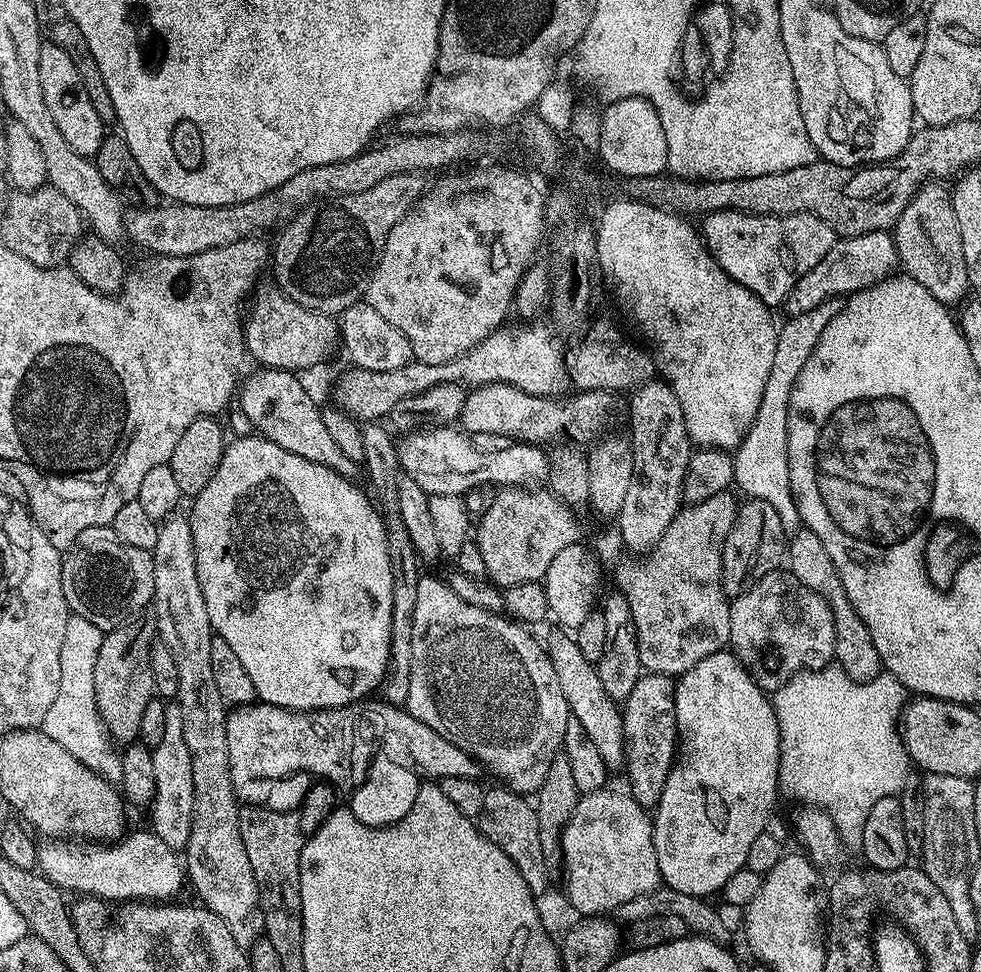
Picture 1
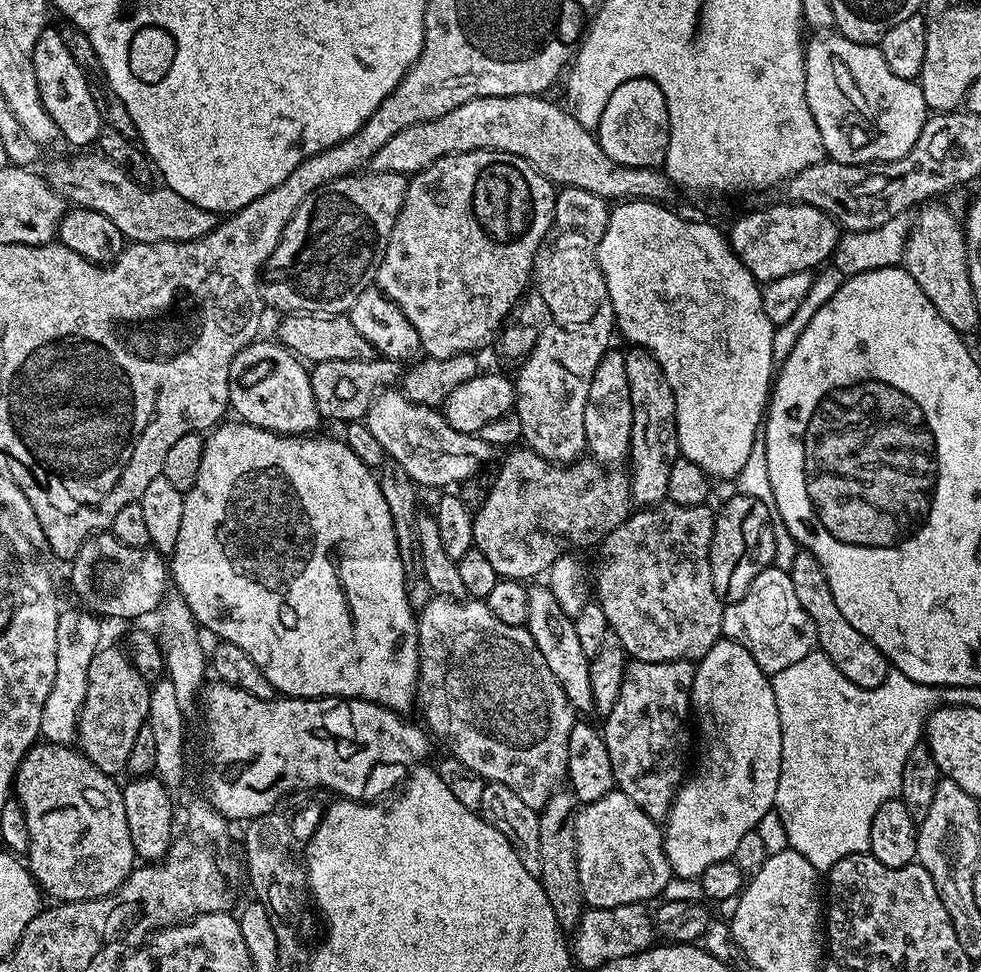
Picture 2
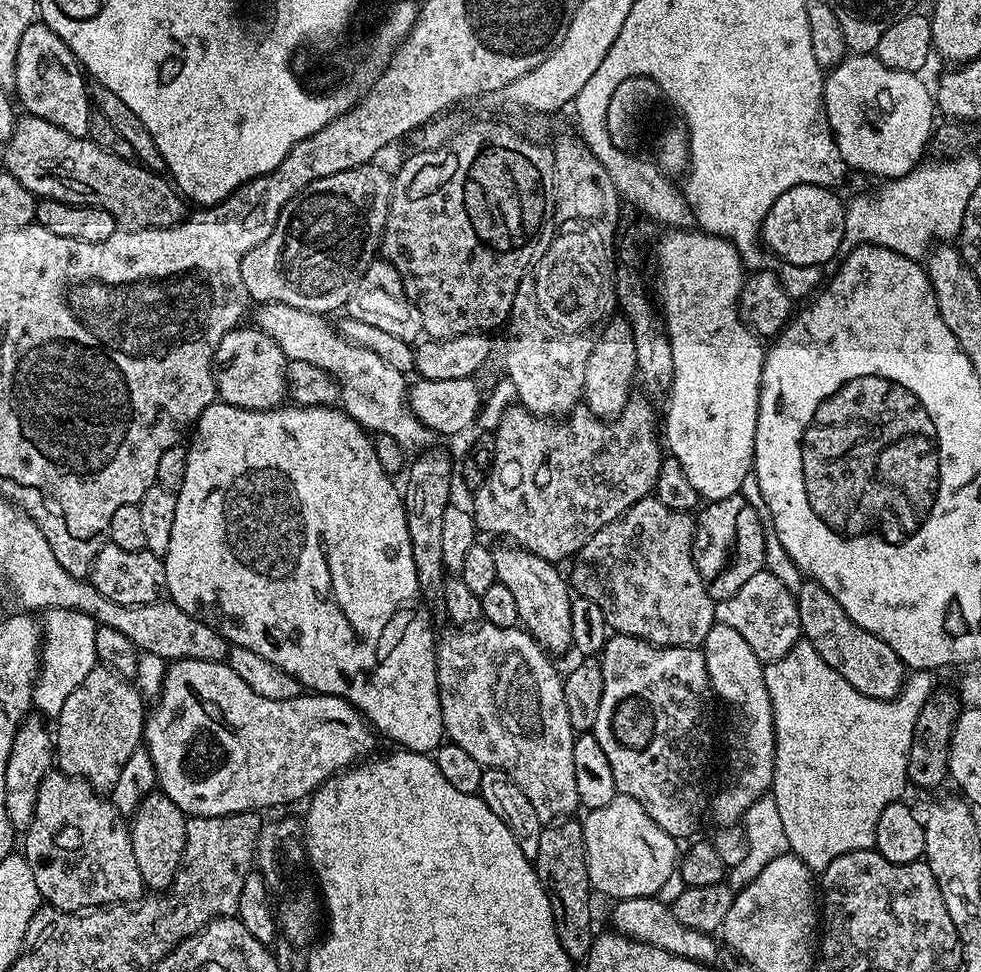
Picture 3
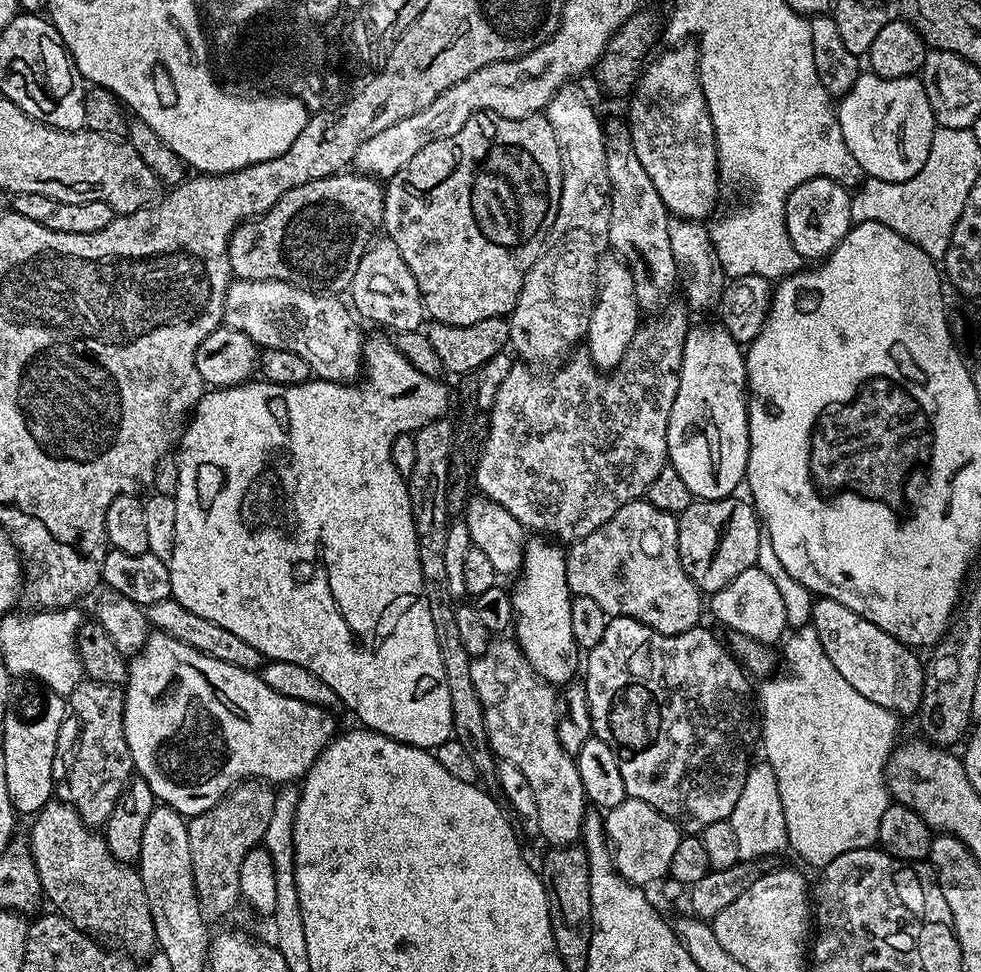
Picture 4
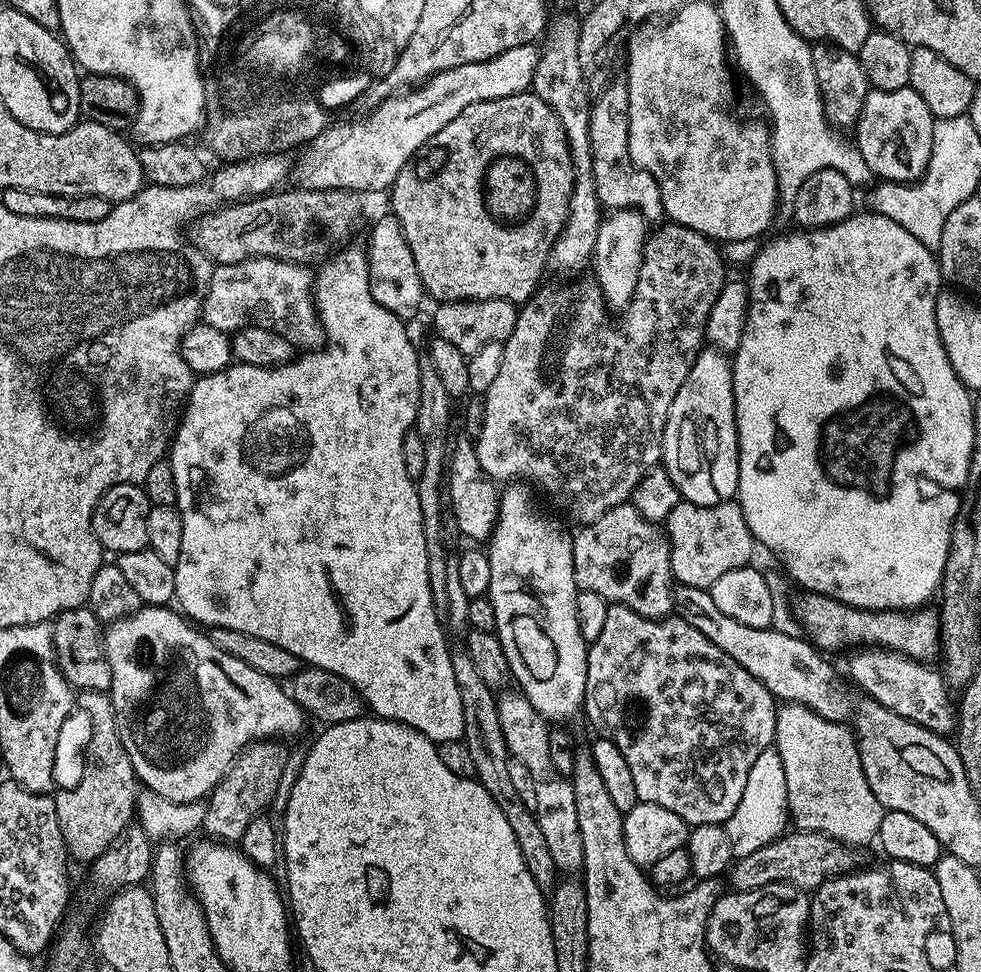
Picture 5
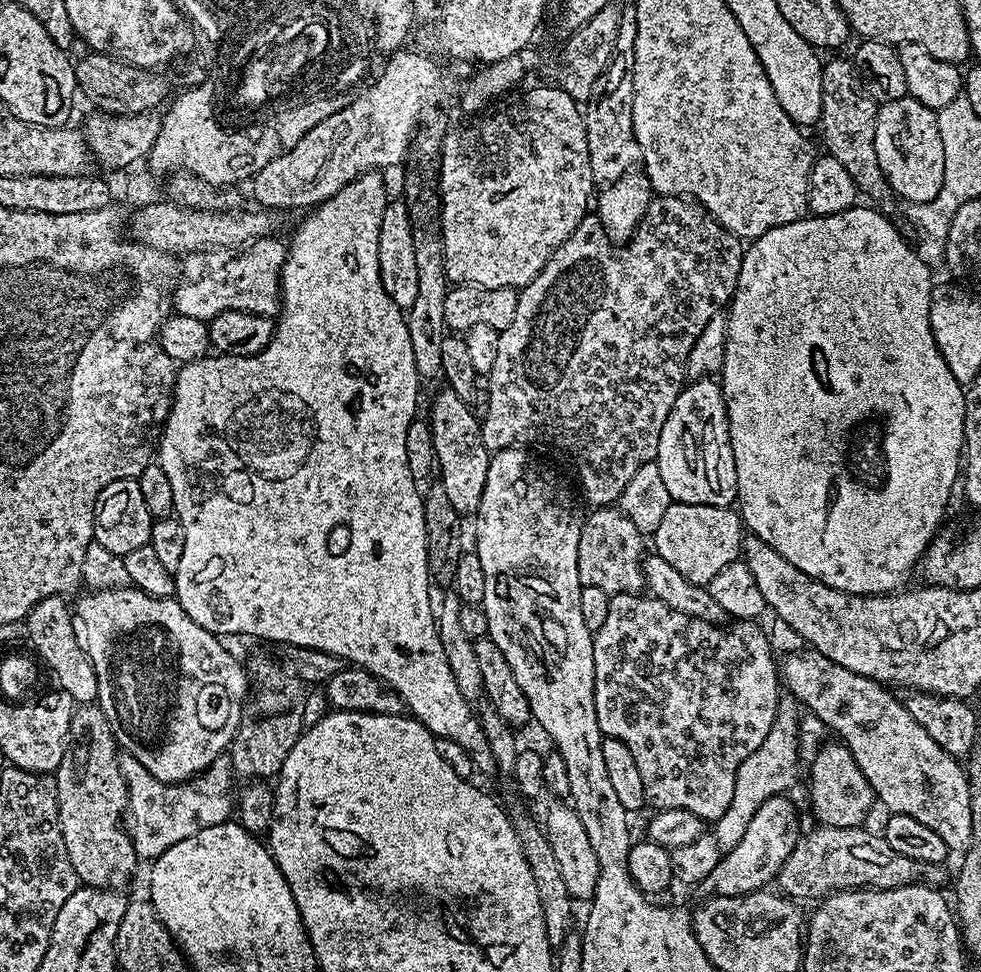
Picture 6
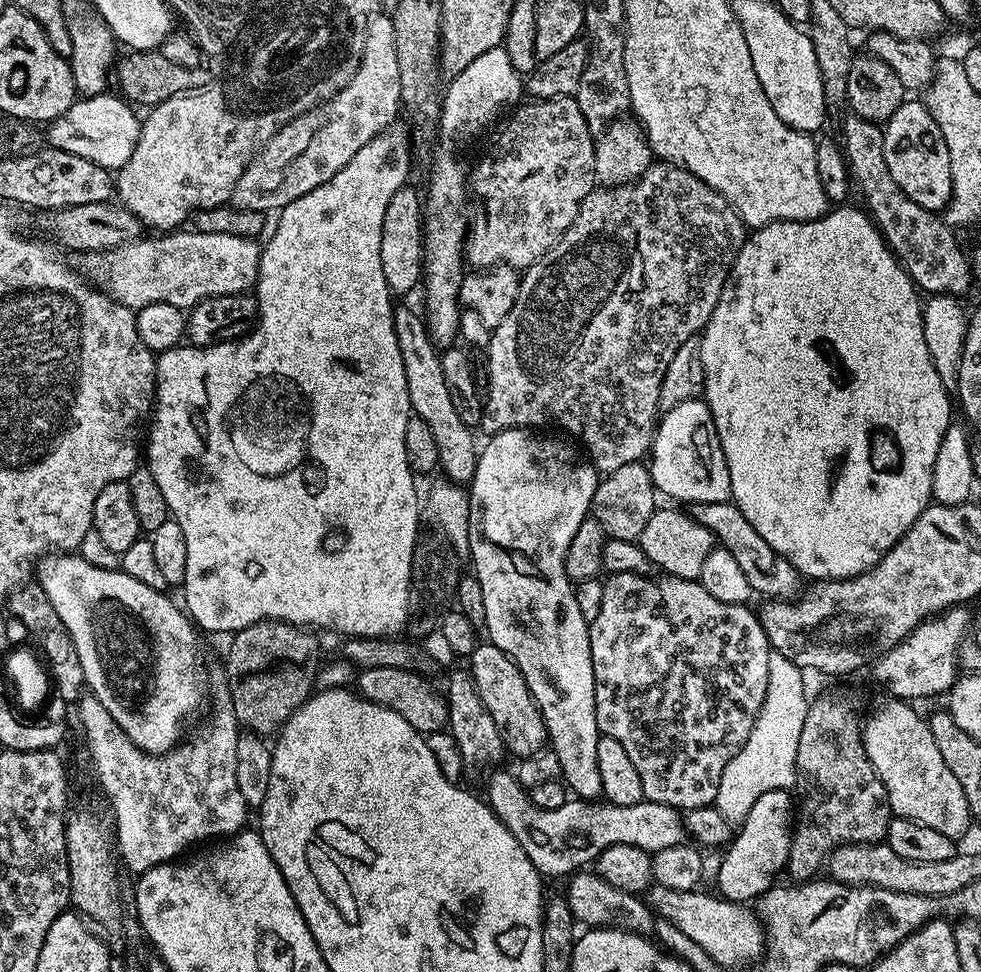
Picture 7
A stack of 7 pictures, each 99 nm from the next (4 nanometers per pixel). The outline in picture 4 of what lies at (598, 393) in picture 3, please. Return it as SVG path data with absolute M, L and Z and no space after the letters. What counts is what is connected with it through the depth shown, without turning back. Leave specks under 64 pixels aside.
M615 254L601 256L596 271L596 301L586 337L588 357L601 372L607 374L622 362L634 334L642 326L640 316L642 317L642 309L634 294L634 278L630 270Z

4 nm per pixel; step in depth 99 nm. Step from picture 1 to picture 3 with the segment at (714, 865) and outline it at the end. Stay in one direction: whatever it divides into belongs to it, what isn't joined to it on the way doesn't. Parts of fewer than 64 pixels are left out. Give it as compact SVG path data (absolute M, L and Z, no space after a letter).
M715 623L706 634L702 645L706 658L708 678L713 693L721 696L736 711L740 719L740 745L736 748L736 761L732 764L732 781L710 800L710 816L720 826L743 821L746 810L758 797L772 787L774 758L776 757L776 731L770 706L770 694L766 690L764 664L750 650L750 642L731 626Z

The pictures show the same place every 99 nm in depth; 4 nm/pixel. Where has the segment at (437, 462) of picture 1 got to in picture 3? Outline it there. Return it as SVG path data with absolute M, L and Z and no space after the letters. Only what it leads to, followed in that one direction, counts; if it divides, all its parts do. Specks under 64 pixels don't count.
M285 303L260 304L257 309L254 321L257 328L270 335L289 360L310 362L310 366L318 366L331 374L344 391L344 411L369 433L390 434L390 438L397 439L405 454L419 454L433 447L432 429L426 427L408 405L410 384L404 381L407 380L405 373L394 370L394 366L386 366L374 350L350 343L333 325L331 327L325 322L327 319L321 313L300 310Z

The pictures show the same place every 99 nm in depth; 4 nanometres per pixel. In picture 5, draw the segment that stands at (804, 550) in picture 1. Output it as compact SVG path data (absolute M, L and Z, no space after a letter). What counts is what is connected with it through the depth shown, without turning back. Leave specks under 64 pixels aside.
M864 646L853 652L856 653L848 660L846 676L853 685L856 683L861 688L859 691L863 695L934 734L948 738L955 733L958 708L953 693L931 663L911 660L909 656L875 646Z

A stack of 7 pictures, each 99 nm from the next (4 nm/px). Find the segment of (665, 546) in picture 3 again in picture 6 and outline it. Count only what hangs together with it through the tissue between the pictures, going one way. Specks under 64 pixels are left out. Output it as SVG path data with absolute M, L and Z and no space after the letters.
M619 507L597 508L589 513L584 516L582 534L578 538L578 578L581 585L598 586L598 590L609 594L639 593L645 587L642 563L646 555L645 537Z

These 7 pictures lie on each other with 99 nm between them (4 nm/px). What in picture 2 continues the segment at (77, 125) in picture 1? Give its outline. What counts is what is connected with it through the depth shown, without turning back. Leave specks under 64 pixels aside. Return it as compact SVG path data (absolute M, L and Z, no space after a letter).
M52 26L45 27L44 33L34 46L32 61L34 62L34 78L38 78L38 94L42 98L42 106L46 106L50 118L54 118L61 137L65 141L69 140L76 150L87 149L84 148L87 144L95 145L99 141L102 127L98 106L94 106L94 98L90 98L90 86L88 79L84 77L84 71L80 69L78 62L74 62L74 58L70 58L70 50L66 50L66 42L62 42L60 33L55 27L53 29Z

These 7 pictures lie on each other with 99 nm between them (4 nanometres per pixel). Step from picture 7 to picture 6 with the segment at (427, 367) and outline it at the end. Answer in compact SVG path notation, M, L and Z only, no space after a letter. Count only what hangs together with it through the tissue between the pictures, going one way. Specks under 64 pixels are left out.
M447 386L432 400L432 409L426 413L428 425L432 427L438 483L446 489L454 510L461 514L475 514L482 498L482 489L486 486L486 470L490 453L480 437L481 417L477 416L468 402L458 398L454 390Z

